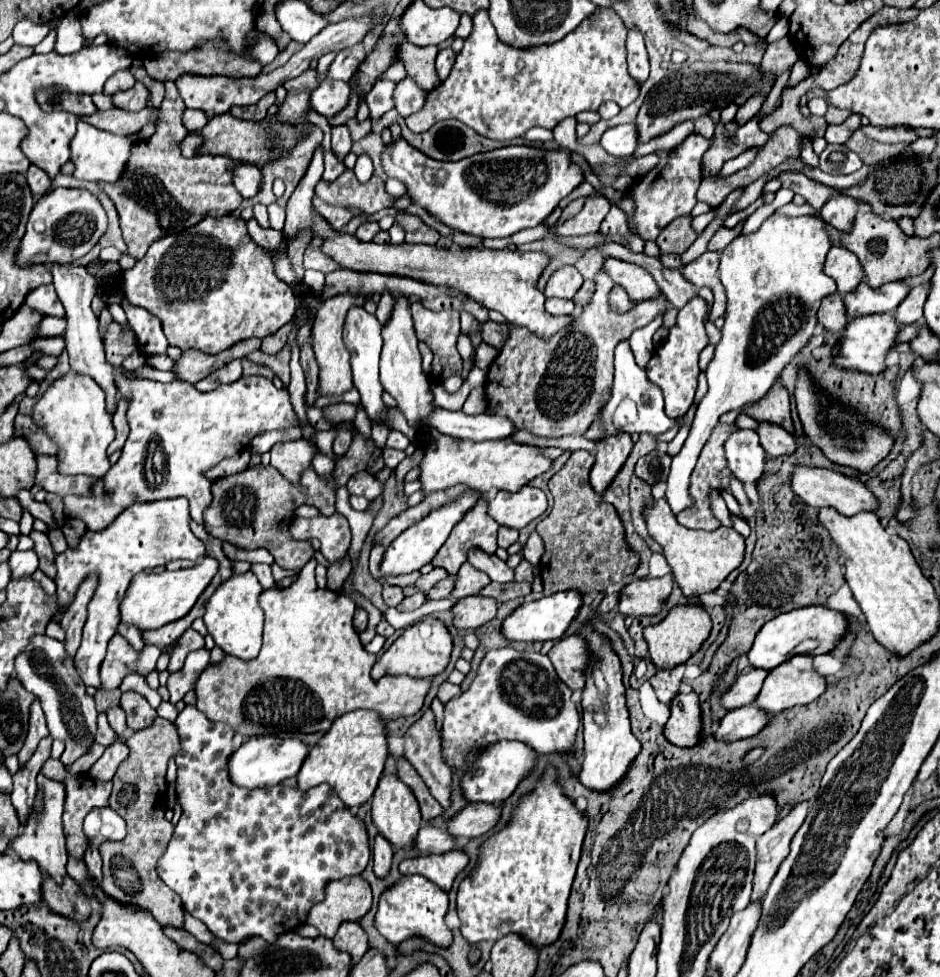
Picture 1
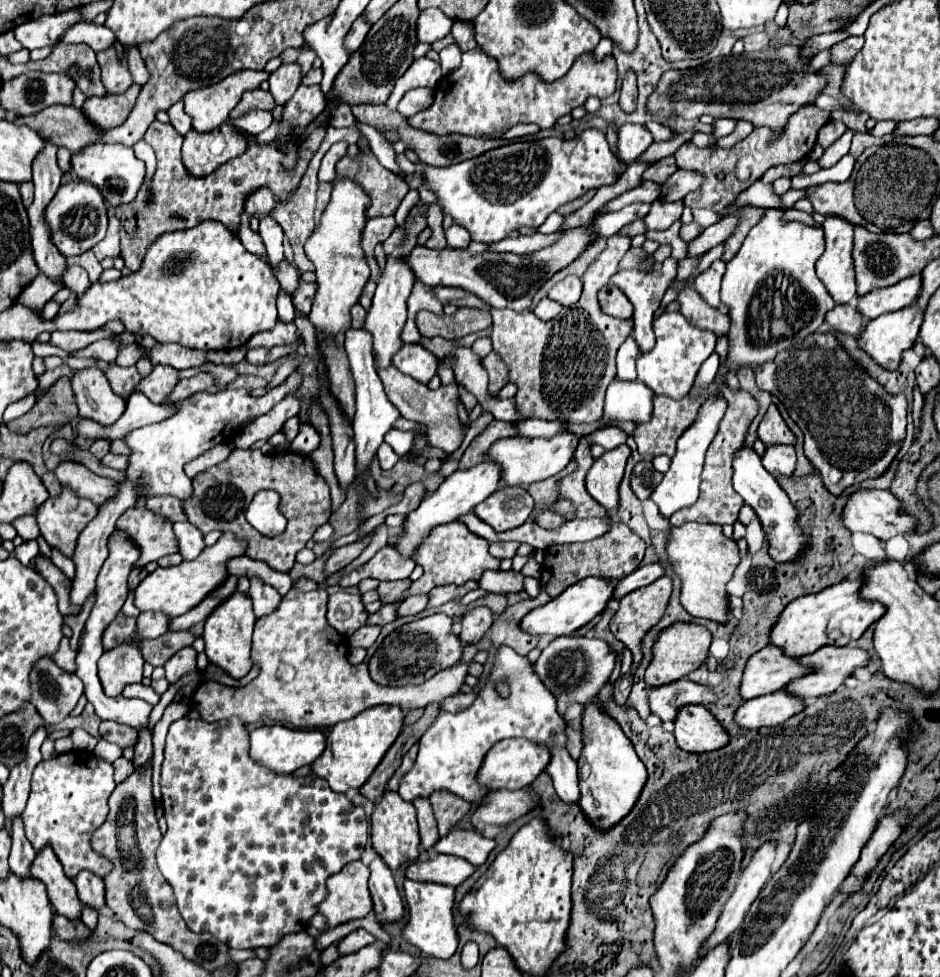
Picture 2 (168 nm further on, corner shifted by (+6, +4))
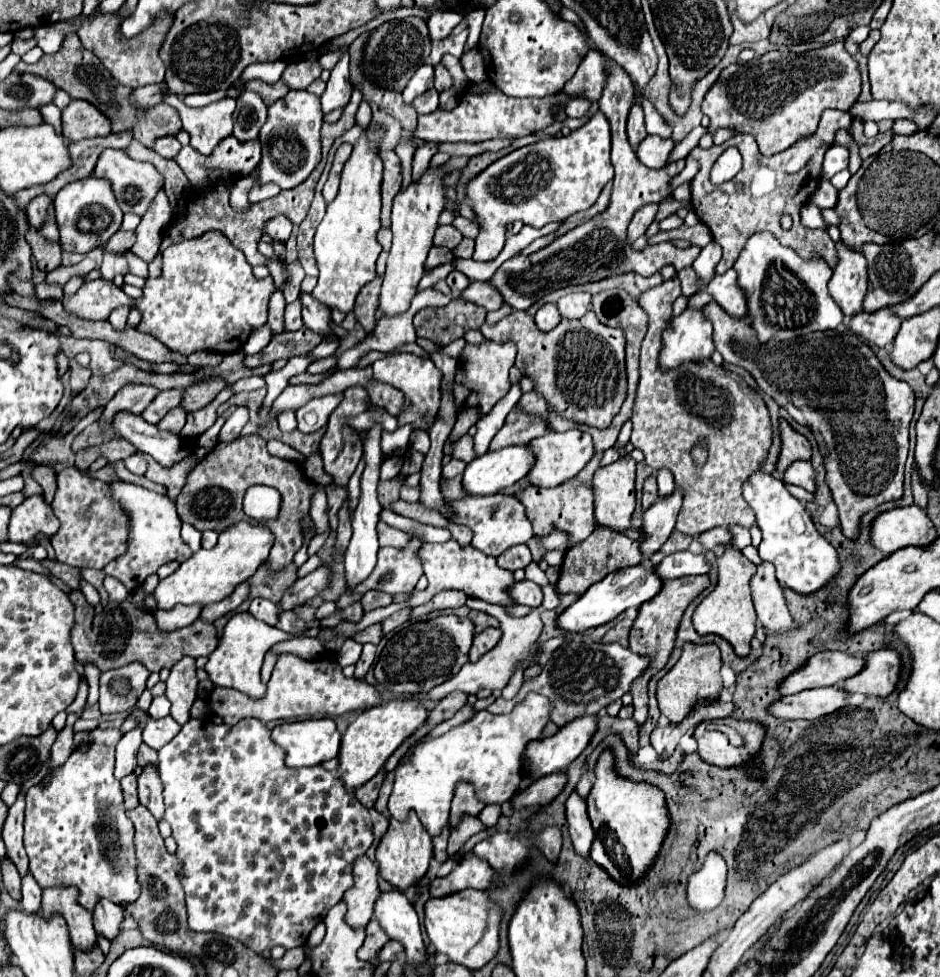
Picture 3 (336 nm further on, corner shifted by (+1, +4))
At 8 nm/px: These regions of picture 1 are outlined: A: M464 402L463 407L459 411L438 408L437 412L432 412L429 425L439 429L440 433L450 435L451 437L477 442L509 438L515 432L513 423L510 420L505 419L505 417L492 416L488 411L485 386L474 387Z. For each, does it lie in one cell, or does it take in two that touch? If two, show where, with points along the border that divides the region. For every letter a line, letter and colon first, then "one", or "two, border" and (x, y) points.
A: two, border (461, 410), (467, 414), (478, 414), (487, 411)

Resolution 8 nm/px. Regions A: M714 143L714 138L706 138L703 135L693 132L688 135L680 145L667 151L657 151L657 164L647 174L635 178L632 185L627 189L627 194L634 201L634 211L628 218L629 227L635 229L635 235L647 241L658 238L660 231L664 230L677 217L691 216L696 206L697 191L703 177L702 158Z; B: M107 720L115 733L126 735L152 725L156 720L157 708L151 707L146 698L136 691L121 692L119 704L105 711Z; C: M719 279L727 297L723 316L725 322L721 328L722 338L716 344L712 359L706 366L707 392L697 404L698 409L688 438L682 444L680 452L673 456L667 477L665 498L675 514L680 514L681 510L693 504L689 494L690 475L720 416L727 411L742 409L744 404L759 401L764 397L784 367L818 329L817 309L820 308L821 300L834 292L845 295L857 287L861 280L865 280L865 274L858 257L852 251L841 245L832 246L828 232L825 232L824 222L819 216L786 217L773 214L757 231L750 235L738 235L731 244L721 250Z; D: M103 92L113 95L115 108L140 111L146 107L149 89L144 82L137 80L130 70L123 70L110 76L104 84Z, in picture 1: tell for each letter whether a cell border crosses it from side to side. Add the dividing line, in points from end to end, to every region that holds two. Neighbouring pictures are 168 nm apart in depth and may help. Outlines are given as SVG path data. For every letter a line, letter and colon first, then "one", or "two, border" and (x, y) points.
A: one
B: two, border (120, 704), (126, 717), (126, 729), (128, 731)
C: two, border (832, 246), (826, 253), (823, 270), (833, 279), (837, 291)
D: two, border (136, 79), (129, 88), (117, 91), (113, 96)

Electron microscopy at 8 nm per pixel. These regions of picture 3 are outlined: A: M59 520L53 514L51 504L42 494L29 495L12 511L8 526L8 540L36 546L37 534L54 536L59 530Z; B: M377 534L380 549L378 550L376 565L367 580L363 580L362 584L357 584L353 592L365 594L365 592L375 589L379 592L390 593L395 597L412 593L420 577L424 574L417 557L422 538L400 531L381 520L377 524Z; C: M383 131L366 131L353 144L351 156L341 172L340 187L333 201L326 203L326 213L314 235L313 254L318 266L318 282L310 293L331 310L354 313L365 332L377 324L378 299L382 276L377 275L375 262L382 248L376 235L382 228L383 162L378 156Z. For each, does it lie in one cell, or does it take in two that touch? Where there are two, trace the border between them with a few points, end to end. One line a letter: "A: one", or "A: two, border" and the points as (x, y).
A: one
B: two, border (413, 535), (411, 542), (404, 547), (399, 548), (387, 545), (380, 547)
C: two, border (376, 274), (356, 295), (352, 311)

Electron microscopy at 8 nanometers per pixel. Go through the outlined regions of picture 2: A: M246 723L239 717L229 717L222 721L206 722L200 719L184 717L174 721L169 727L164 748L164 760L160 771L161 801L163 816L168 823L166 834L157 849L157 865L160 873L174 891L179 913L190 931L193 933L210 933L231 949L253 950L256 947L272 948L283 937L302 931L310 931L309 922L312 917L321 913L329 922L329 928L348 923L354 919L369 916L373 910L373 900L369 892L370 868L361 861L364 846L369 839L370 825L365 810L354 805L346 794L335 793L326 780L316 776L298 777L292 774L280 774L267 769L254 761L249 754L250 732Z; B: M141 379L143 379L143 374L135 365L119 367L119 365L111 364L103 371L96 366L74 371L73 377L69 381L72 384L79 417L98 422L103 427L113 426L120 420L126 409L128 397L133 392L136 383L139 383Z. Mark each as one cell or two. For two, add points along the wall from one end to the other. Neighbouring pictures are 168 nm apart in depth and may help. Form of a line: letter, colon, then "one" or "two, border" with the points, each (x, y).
A: two, border (359, 860), (356, 859), (348, 862), (326, 881), (326, 894), (317, 906), (318, 911)
B: two, border (103, 371), (109, 386), (126, 400)

